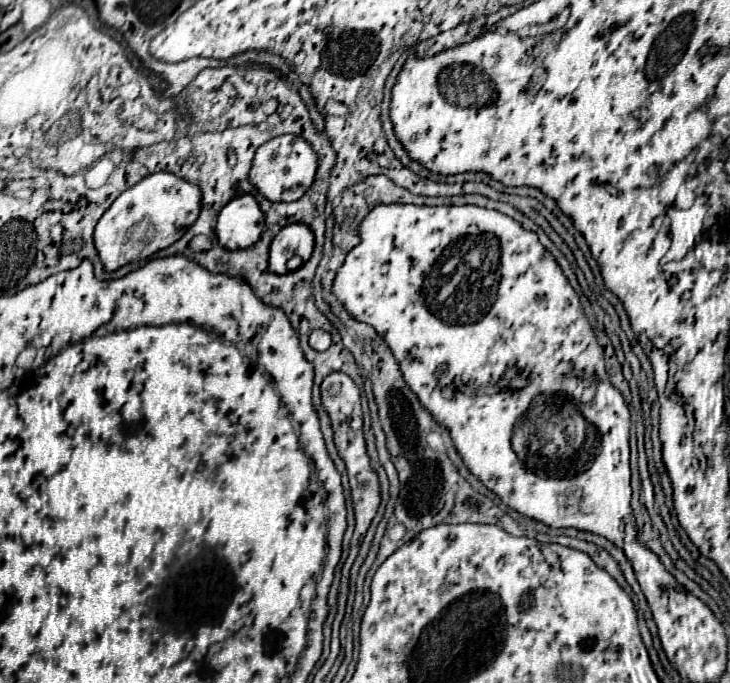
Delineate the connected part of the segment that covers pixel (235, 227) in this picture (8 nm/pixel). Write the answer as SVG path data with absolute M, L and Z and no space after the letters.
M253 194L233 198L217 220L217 240L227 250L243 250L253 246L265 230L265 214Z

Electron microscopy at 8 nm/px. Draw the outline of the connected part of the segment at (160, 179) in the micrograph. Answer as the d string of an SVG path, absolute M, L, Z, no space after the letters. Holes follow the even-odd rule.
M157 172L145 176L141 182L125 190L111 208L101 216L95 226L95 248L101 256L103 266L107 264L107 272L113 272L125 264L135 260L147 260L155 252L177 242L189 226L201 214L201 188L185 178L179 178L171 172ZM145 222L145 232L141 224Z

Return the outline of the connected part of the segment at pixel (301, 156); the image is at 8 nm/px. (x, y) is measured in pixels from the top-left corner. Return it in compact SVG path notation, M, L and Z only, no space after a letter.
M283 134L257 148L249 170L249 182L271 202L295 202L309 190L309 186L313 186L317 162L317 152L305 138L297 134Z

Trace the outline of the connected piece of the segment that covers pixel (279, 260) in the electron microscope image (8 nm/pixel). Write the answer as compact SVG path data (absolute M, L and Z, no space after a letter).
M289 224L279 230L271 242L269 270L275 274L287 274L287 262L293 256L301 256L307 262L313 254L313 232L305 224Z

